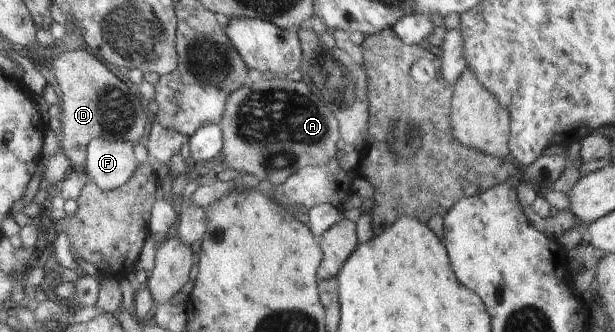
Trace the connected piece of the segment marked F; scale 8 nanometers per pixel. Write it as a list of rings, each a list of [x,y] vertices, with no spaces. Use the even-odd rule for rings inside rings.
[[[94,138],[86,148],[83,171],[102,191],[123,186],[136,171],[139,162],[133,154],[134,144]]]

